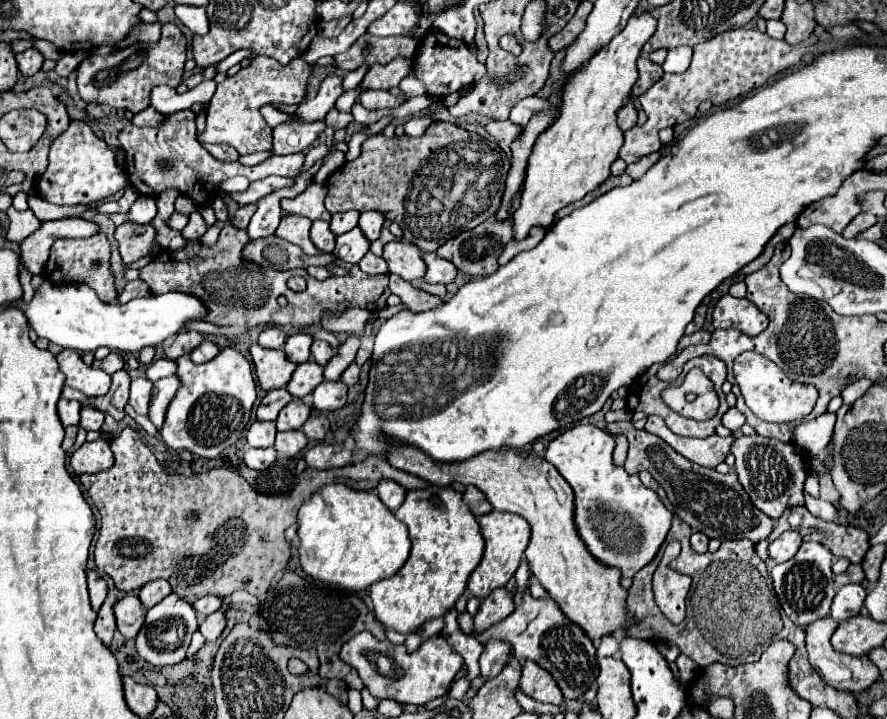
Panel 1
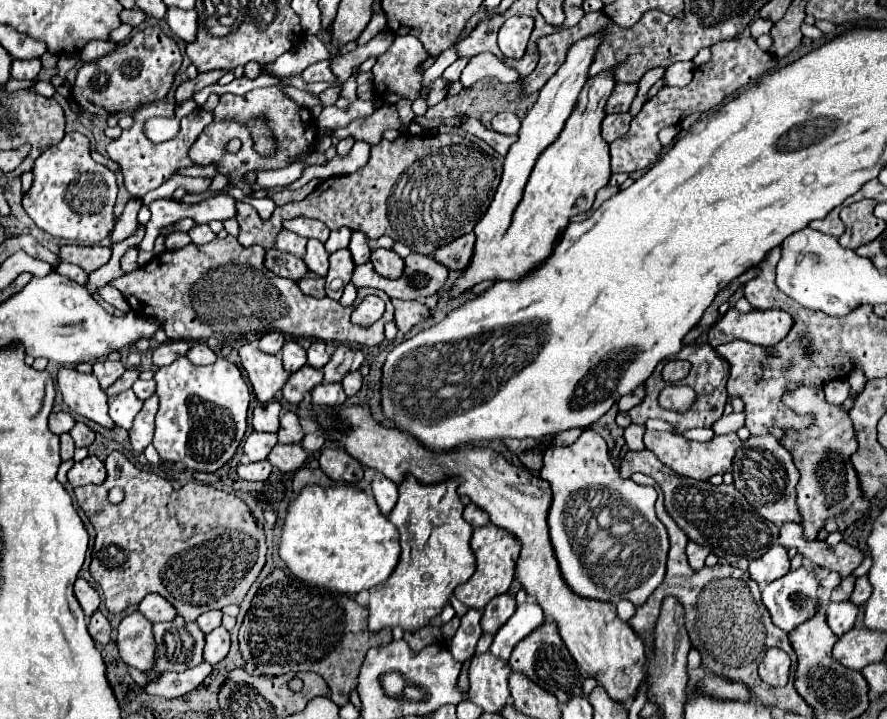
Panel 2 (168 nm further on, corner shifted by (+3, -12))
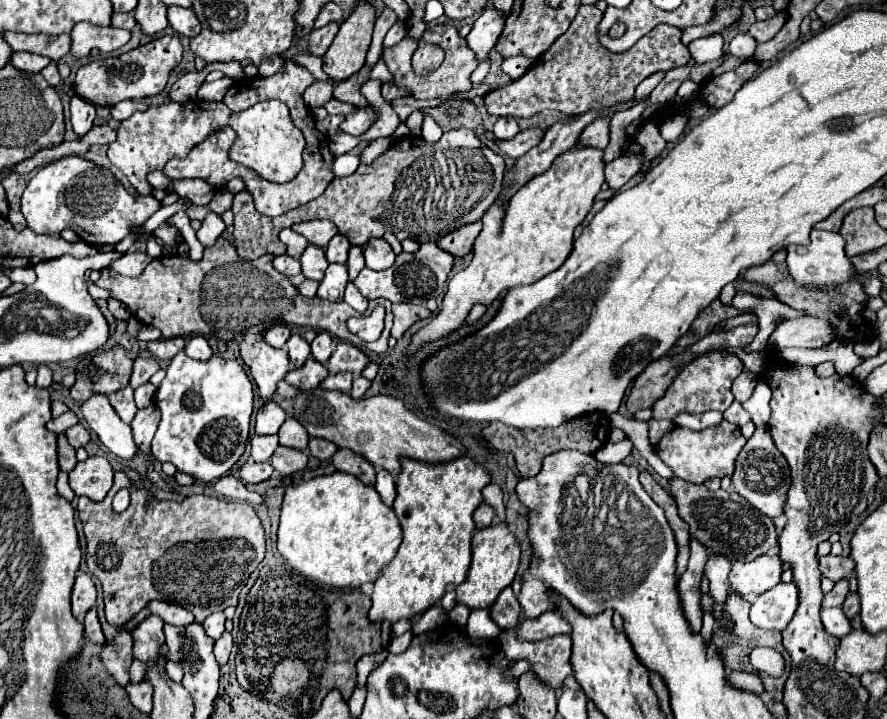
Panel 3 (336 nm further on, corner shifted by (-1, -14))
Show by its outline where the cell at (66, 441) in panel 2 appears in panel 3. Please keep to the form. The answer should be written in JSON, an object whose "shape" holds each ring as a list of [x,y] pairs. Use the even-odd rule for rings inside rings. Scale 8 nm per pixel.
{"shape":[[[57,435],[57,463],[59,463],[59,469],[61,471],[71,471],[77,463],[75,459],[75,449],[69,447],[65,435]]]}

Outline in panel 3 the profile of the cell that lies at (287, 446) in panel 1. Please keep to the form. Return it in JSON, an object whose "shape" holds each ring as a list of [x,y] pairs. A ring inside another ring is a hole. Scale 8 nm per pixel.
{"shape":[[[277,447],[271,457],[271,465],[281,475],[293,475],[307,467],[307,455],[303,451],[293,451],[289,447]]]}

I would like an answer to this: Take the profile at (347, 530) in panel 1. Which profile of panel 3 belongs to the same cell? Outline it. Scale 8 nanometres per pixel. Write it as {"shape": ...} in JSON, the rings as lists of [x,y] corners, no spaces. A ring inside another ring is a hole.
{"shape":[[[385,469],[377,471],[375,487],[365,485],[357,477],[349,473],[341,473],[341,471],[335,471],[333,475],[301,481],[297,485],[289,485],[285,489],[285,497],[281,505],[281,517],[279,517],[279,529],[277,529],[277,549],[297,573],[317,583],[323,583],[327,587],[357,589],[367,581],[375,581],[381,569],[385,567],[385,563],[393,559],[395,551],[401,545],[399,521],[393,509],[387,507],[395,501],[395,495],[397,495],[395,479]]]}

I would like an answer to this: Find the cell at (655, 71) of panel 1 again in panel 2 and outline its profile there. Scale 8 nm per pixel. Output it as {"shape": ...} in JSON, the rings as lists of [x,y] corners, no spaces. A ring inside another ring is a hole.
{"shape":[[[617,83],[613,89],[613,95],[607,101],[605,111],[607,113],[625,113],[629,111],[635,95],[637,95],[637,83]]]}

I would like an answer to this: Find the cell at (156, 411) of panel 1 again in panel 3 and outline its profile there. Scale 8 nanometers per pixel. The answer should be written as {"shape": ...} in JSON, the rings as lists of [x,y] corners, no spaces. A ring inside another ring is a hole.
{"shape":[[[155,405],[139,409],[137,415],[131,421],[133,427],[133,439],[137,439],[141,453],[151,453],[151,439],[159,425],[159,411]]]}

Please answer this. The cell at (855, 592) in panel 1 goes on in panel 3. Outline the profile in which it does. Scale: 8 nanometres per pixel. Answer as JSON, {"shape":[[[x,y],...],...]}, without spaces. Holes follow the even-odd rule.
{"shape":[[[839,607],[837,609],[823,609],[821,611],[821,623],[823,623],[825,631],[835,635],[835,637],[843,637],[851,631],[851,623],[845,617],[843,609],[839,609]]]}

